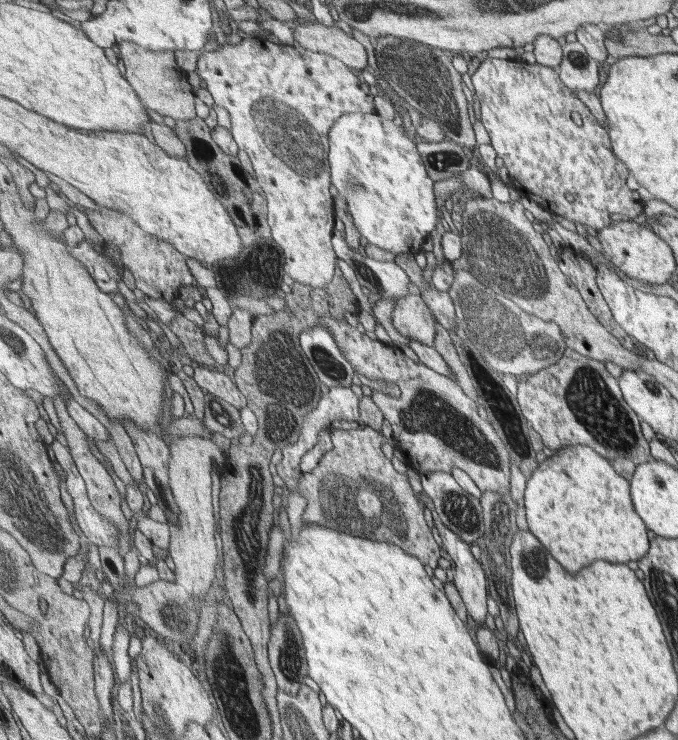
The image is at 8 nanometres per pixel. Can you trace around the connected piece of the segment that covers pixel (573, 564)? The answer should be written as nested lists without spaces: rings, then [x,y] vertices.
[[[588,445],[564,447],[540,468],[537,468],[527,481],[525,504],[529,528],[550,554],[564,567],[576,575],[596,561],[607,560],[613,563],[627,563],[630,560],[641,561],[651,551],[649,526],[644,517],[637,511],[632,498],[632,483],[622,476],[614,462]]]

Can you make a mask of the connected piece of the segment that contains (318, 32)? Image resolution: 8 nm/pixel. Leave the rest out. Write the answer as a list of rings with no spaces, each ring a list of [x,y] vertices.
[[[304,21],[294,30],[294,37],[299,46],[339,57],[355,70],[363,71],[370,66],[366,46],[339,27]]]

